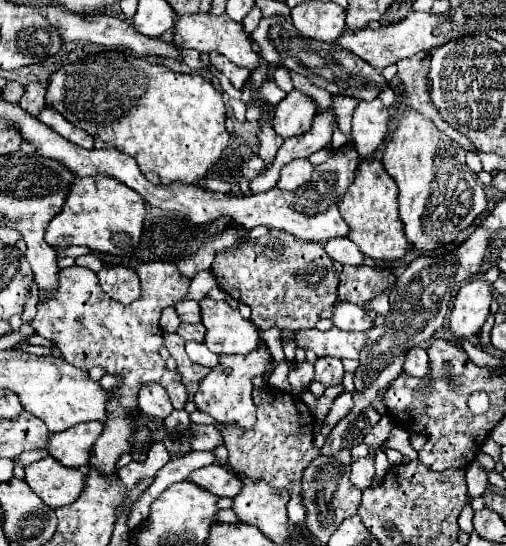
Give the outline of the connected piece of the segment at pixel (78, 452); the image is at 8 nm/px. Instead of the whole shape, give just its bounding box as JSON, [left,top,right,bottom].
[48,422,102,468]

